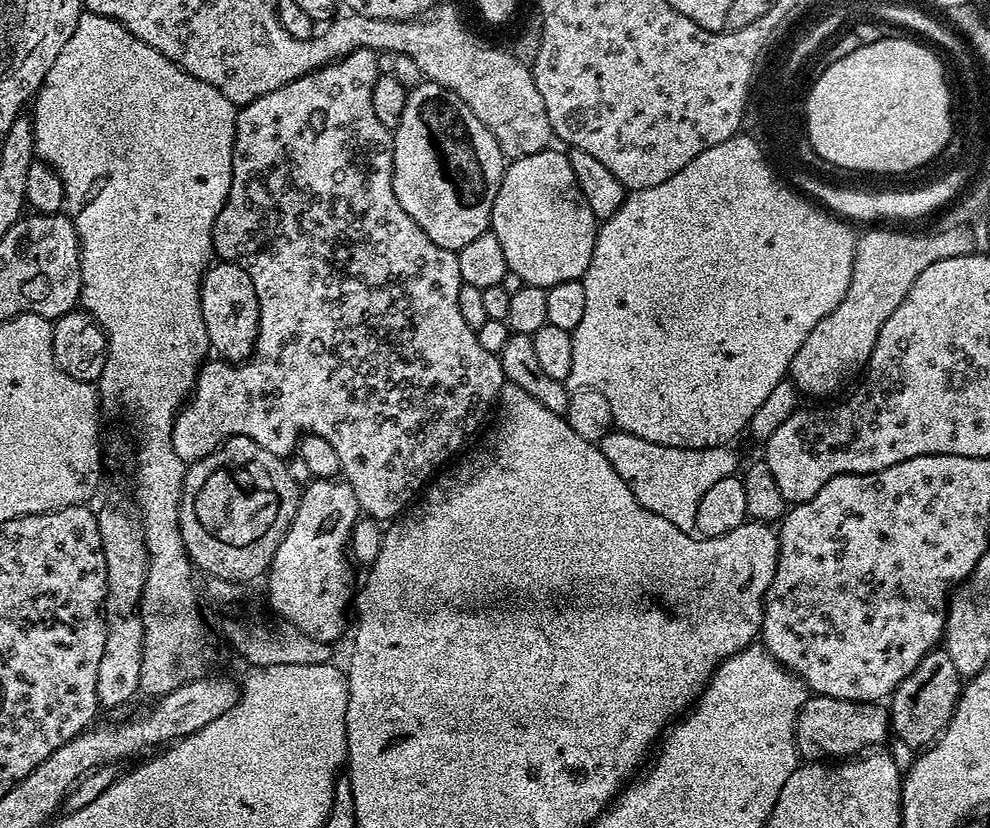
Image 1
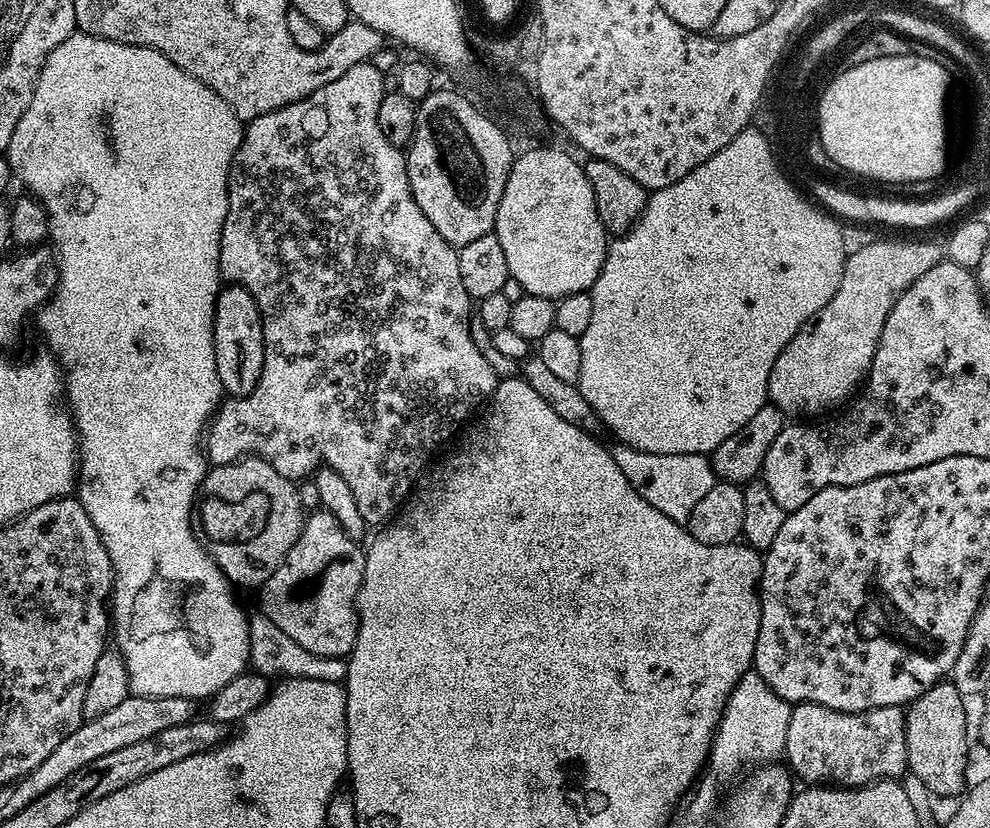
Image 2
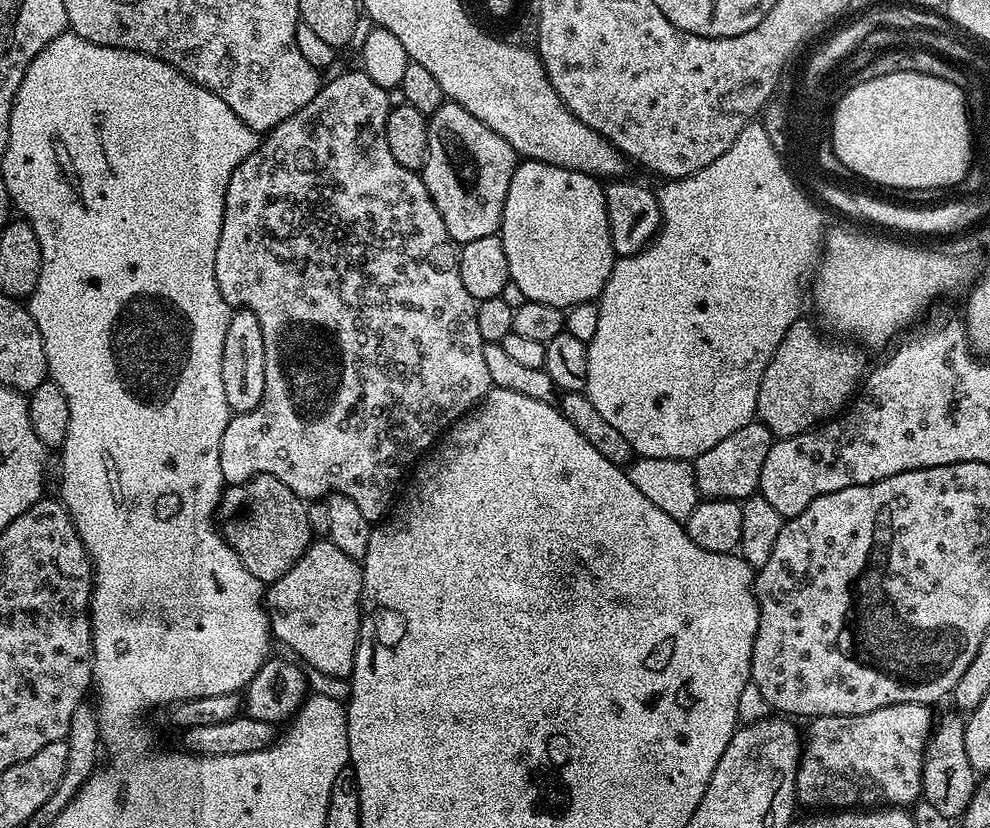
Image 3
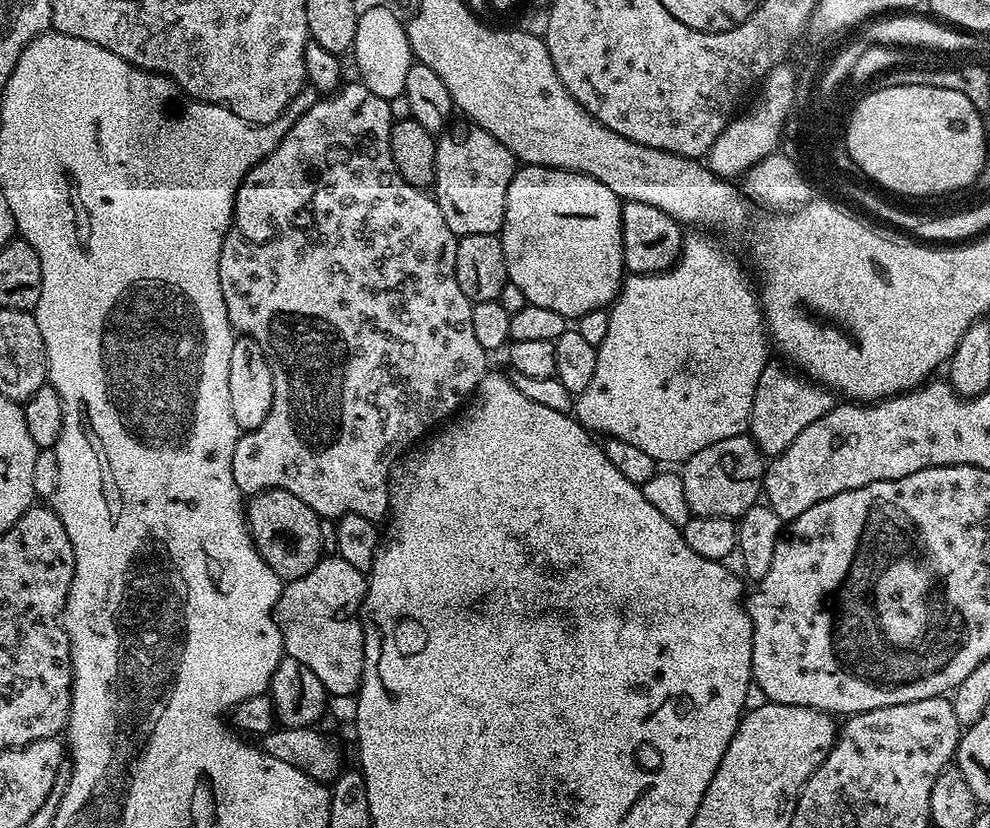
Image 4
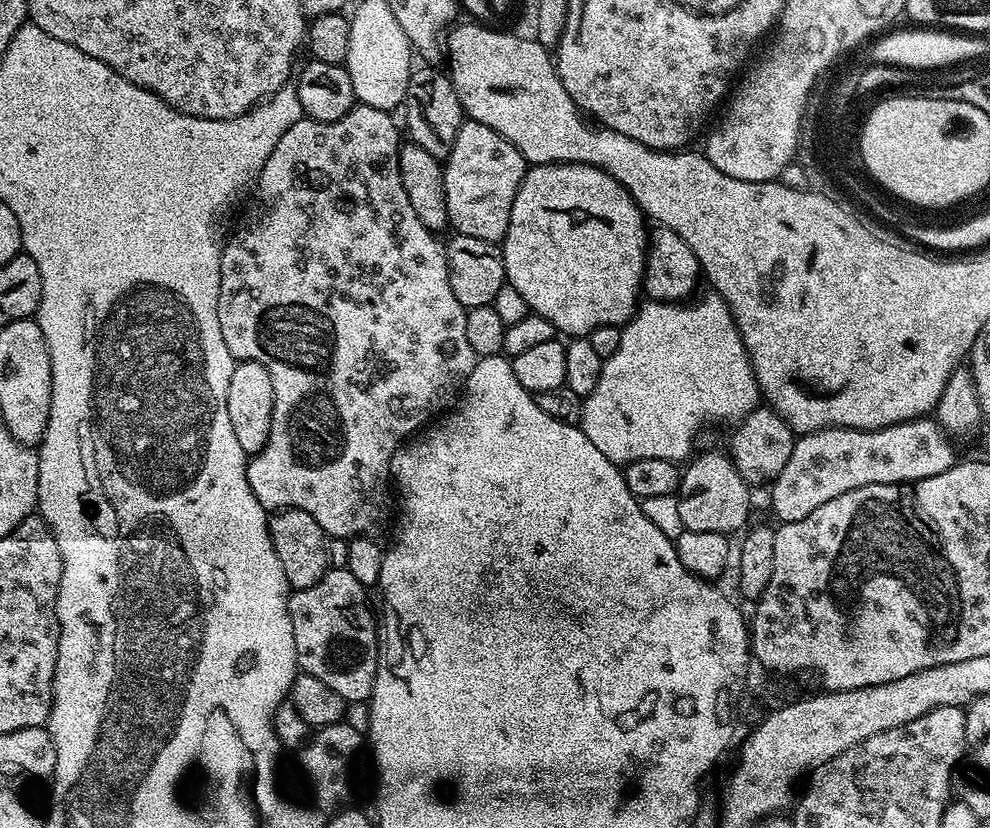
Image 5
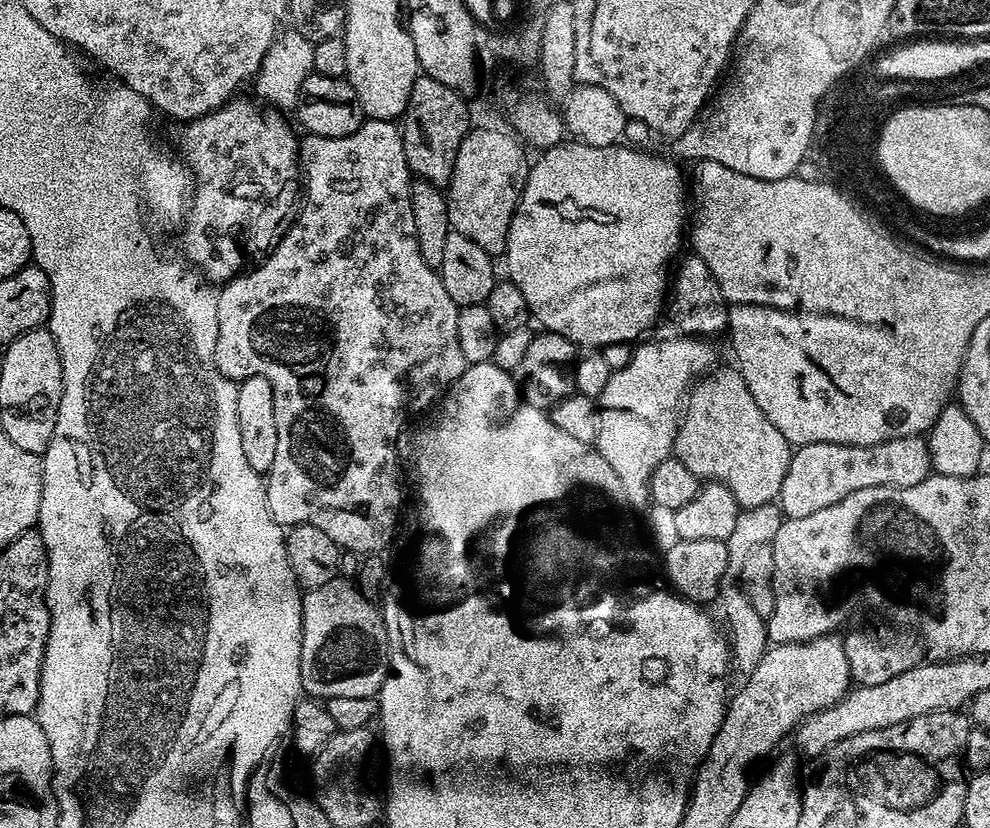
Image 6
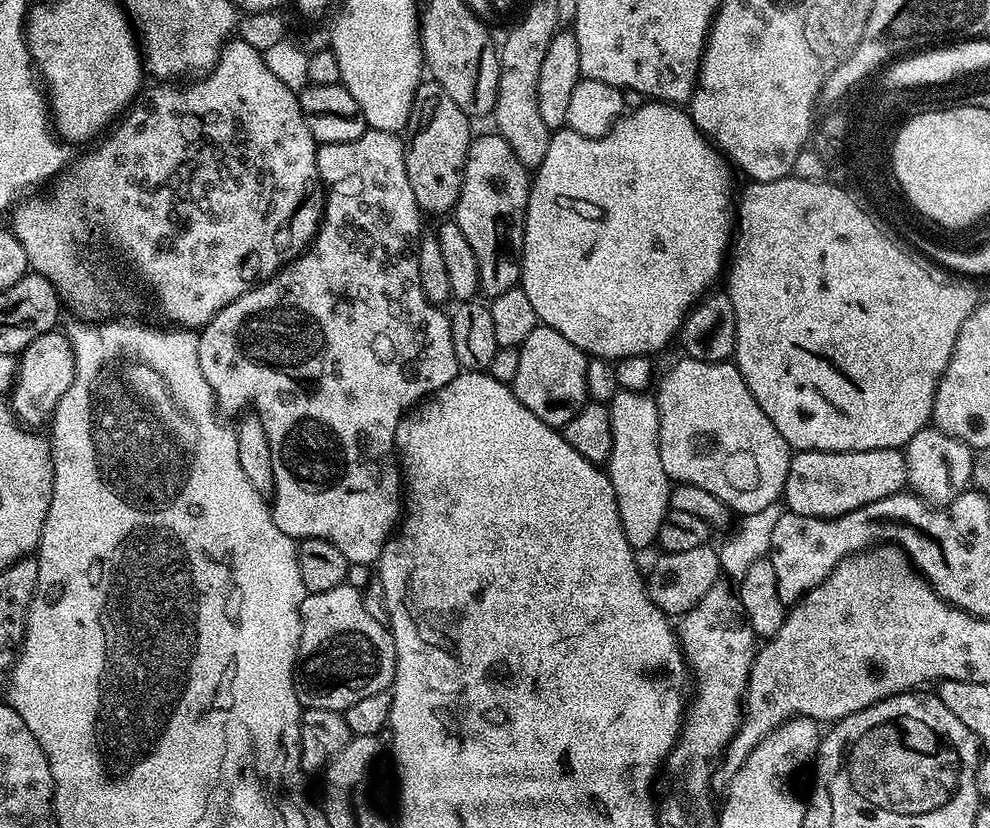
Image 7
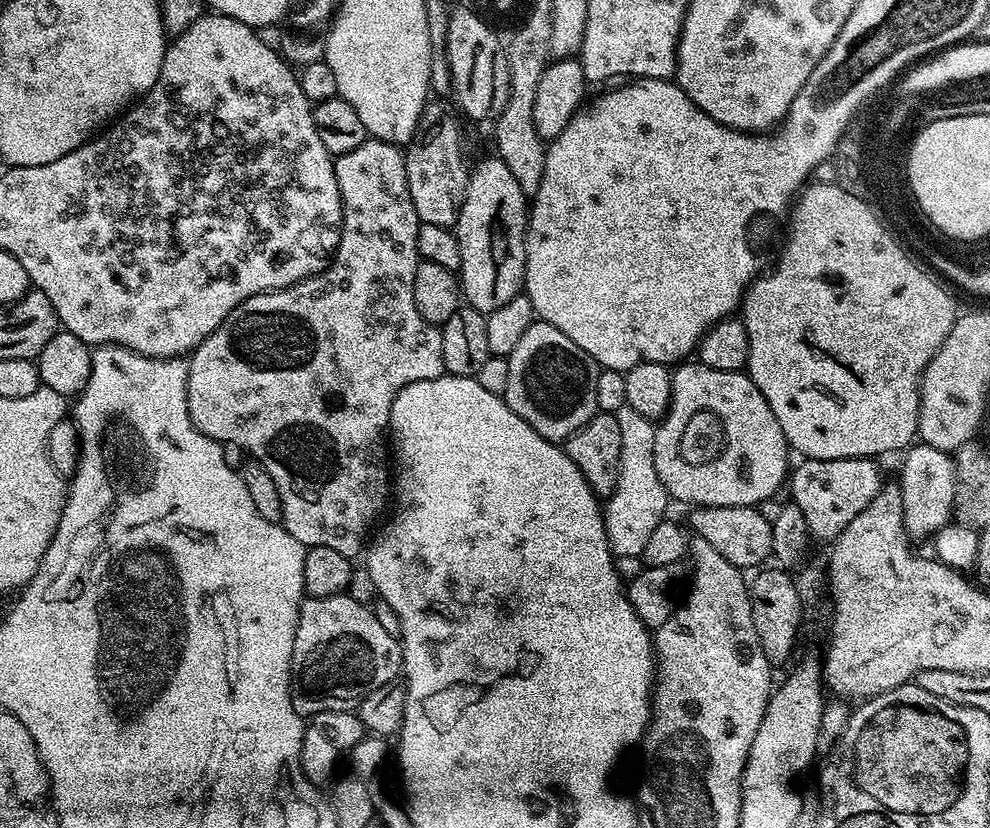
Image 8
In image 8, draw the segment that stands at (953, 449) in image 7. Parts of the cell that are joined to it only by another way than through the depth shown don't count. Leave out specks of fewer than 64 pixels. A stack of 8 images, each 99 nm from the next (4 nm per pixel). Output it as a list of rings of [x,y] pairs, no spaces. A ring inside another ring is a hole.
[[[923,442],[913,443],[903,456],[898,487],[904,511],[904,528],[913,541],[935,537],[940,529],[948,527],[954,516],[954,505],[958,499],[956,461],[949,453]]]

